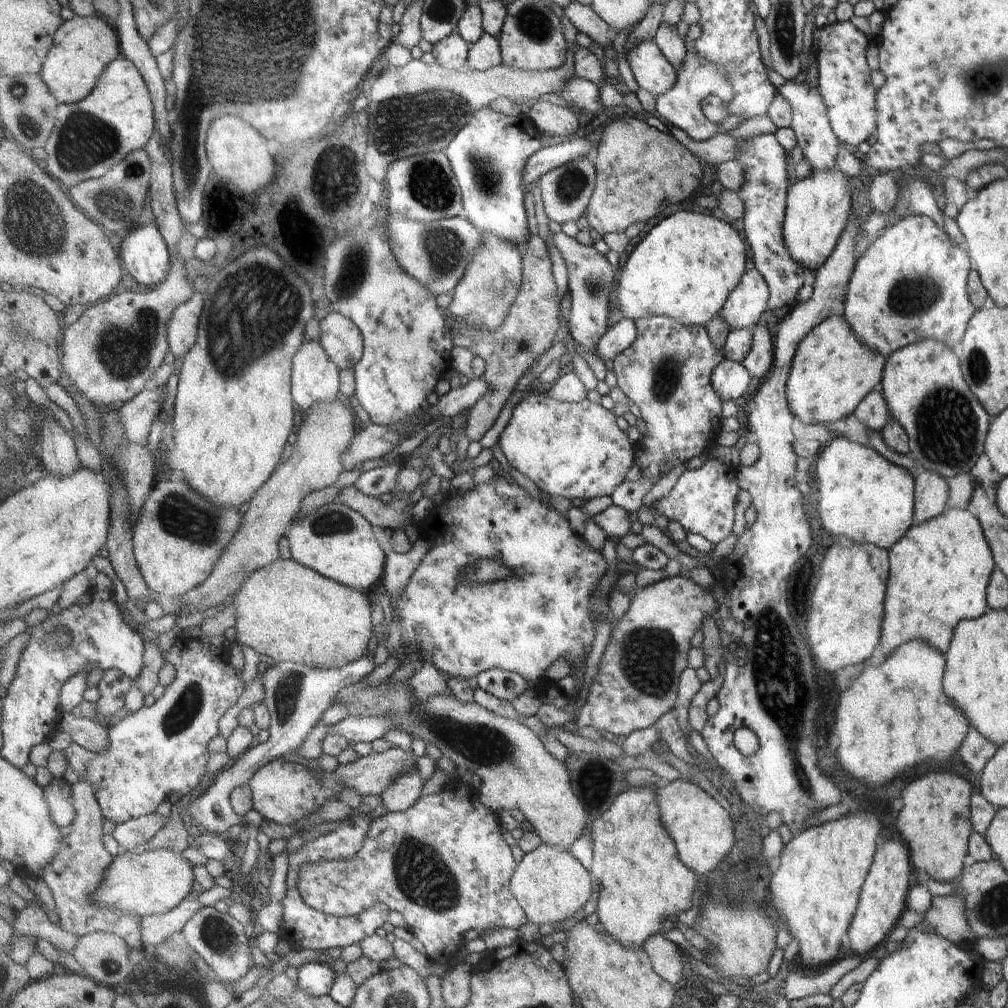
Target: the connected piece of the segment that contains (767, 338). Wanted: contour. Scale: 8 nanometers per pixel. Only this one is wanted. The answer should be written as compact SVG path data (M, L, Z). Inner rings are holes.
M756 325L750 330L753 333L753 346L750 355L741 364L751 377L763 380L773 362L772 338L764 327Z

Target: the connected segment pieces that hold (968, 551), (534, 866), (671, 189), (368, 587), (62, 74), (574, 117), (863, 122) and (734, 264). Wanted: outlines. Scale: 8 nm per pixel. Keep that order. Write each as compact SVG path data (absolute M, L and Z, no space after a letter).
M928 470L915 478L914 525L888 550L889 578L880 638L887 656L915 639L926 640L945 656L954 626L960 620L978 619L988 612L986 592L995 567L992 552L977 518L967 509L946 509L948 498L946 478Z
M543 843L532 853L526 853L516 870L511 890L520 905L536 925L558 925L567 918L581 916L584 907L592 901L592 892L598 889L597 881L574 854L555 845Z
M623 115L607 126L596 155L594 164L599 174L598 183L587 213L596 237L605 238L611 233L625 233L636 222L647 222L656 218L661 213L662 206L692 200L692 192L698 188L702 180L702 168L698 160L684 144L676 140L672 134L666 135L658 128L650 126L646 120L638 118L627 118Z
M340 501L296 519L287 529L286 538L296 561L331 580L370 594L384 579L387 553L380 545L375 527L362 513Z
M74 15L66 20L65 26L55 37L55 44L51 47L41 75L61 104L83 102L99 87L108 66L122 54L121 41L116 32L100 15Z
M540 100L536 102L527 118L540 131L553 136L567 136L571 138L582 128L576 109L556 106L556 104L552 104L549 101Z
M851 21L820 28L814 55L818 64L818 88L827 107L832 133L842 144L857 146L875 135L877 128L877 89L871 80L871 69L866 61L870 38L866 37Z
M683 210L679 211L655 226L631 254L631 257L623 270L618 290L621 311L625 318L633 319L636 322L645 317L665 315L674 318L675 320L682 321L683 324L686 325L705 326L712 320L712 318L719 315L724 308L724 304L726 304L727 300L731 297L731 293L735 291L738 285L742 282L744 270L746 270L746 258L748 258L748 254L746 254L746 244L744 244L744 240L738 236L738 232L736 232L730 224L726 224L726 222L722 222L722 220L715 218L713 214L700 214L700 212L686 212Z

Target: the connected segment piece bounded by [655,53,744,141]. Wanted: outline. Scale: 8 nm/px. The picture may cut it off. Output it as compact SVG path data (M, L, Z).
M690 53L688 64L682 72L679 73L677 84L664 95L655 96L657 100L656 114L664 117L672 125L686 130L696 141L704 141L718 134L726 134L727 130L738 127L741 119L738 119L734 113L727 113L720 123L712 123L703 112L704 101L708 96L716 96L722 105L728 105L734 96L734 89L724 77L724 70L719 65L707 62L702 56Z

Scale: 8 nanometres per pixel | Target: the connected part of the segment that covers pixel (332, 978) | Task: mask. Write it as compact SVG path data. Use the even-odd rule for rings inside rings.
M323 958L314 963L305 964L299 970L298 989L316 997L331 995L340 976L332 966L329 966L329 961Z

